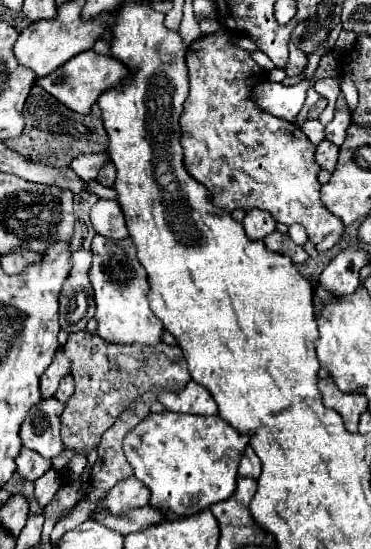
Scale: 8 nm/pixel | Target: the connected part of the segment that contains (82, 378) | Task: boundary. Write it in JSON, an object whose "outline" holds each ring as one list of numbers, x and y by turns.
{"outline":[[70,333,64,353,72,359,72,377,76,391,66,403,62,415,62,437,66,447,90,453,118,415,146,391,180,391,192,379,180,347,160,343,154,347,114,345,96,333]]}

